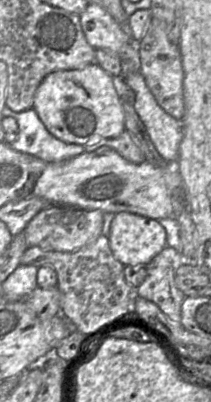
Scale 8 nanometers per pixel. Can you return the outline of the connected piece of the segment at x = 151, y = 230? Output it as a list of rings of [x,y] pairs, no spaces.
[[[118,212],[108,235],[113,256],[124,266],[147,265],[166,246],[166,231],[156,219]]]

